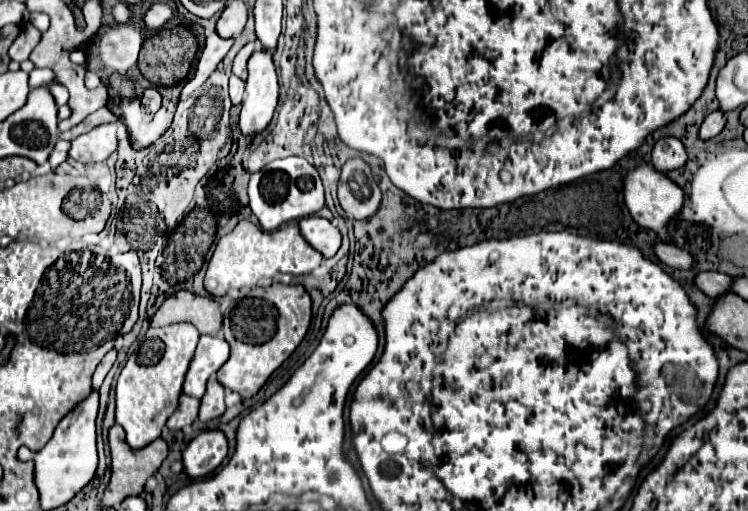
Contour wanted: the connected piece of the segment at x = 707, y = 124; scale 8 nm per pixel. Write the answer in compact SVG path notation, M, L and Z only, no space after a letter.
M716 110L716 112L708 114L706 120L700 126L700 140L712 140L714 136L718 136L724 130L724 124L726 124L726 120L724 120L722 110Z

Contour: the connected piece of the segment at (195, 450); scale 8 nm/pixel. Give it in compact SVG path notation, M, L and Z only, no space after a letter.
M220 430L200 432L184 450L182 464L190 478L202 478L214 472L228 454L226 436Z

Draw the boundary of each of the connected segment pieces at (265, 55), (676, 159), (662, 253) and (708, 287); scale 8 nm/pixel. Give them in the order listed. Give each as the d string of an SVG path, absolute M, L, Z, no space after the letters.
M256 50L248 60L248 80L240 112L240 130L254 136L270 124L278 104L278 76L270 50Z
M662 138L652 150L652 164L662 174L682 168L686 160L688 160L686 148L678 138Z
M658 242L656 248L654 248L654 252L656 252L658 260L664 262L666 266L680 268L680 270L692 270L696 266L694 256L690 252L686 252L686 250L682 250L682 248L676 248L676 246Z
M698 272L696 274L696 286L710 298L722 298L724 294L730 292L732 286L732 278L720 272Z

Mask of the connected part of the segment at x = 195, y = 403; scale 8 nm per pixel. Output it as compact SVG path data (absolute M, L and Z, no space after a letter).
M182 394L182 396L180 396L180 406L178 406L178 410L168 418L166 426L168 426L170 430L182 430L184 426L192 424L192 422L196 420L196 416L198 416L198 406L200 406L200 400L198 400L198 398L192 398L192 396Z

